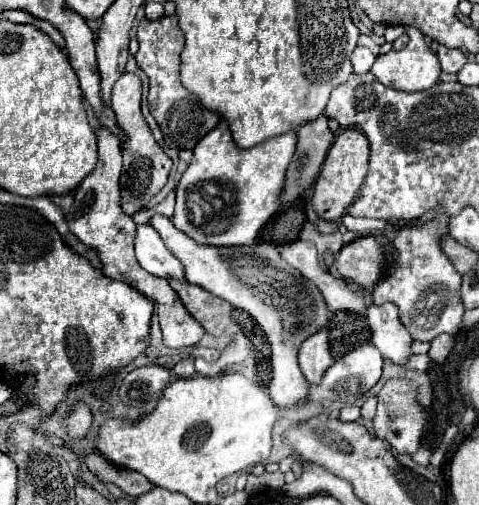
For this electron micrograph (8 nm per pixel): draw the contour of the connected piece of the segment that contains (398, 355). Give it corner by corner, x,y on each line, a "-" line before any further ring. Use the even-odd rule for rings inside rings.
385,304
385,306
369,306
367,310
367,322
369,322
369,330
373,334
371,342
379,348
379,352
403,366
409,362
409,358
413,356
411,346
413,346
413,336
409,334
409,330
405,330
405,326
401,324
399,316
397,316
397,306
393,304

